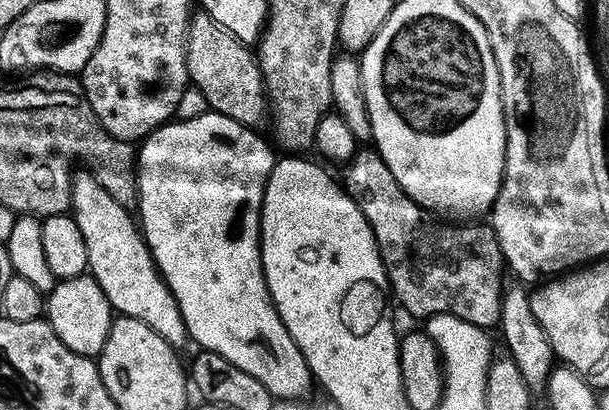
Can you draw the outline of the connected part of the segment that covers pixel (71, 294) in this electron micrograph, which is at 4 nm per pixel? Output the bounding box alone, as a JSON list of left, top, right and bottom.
[46,274,114,358]

